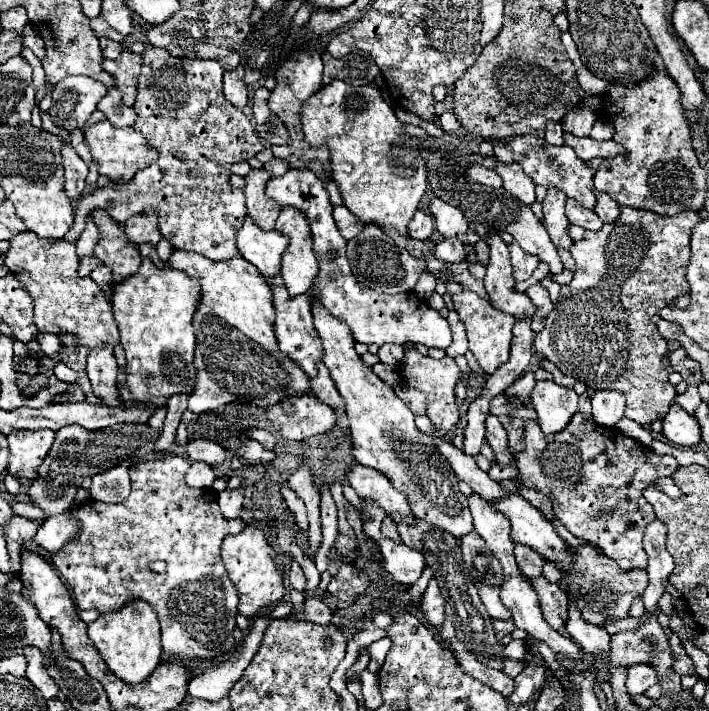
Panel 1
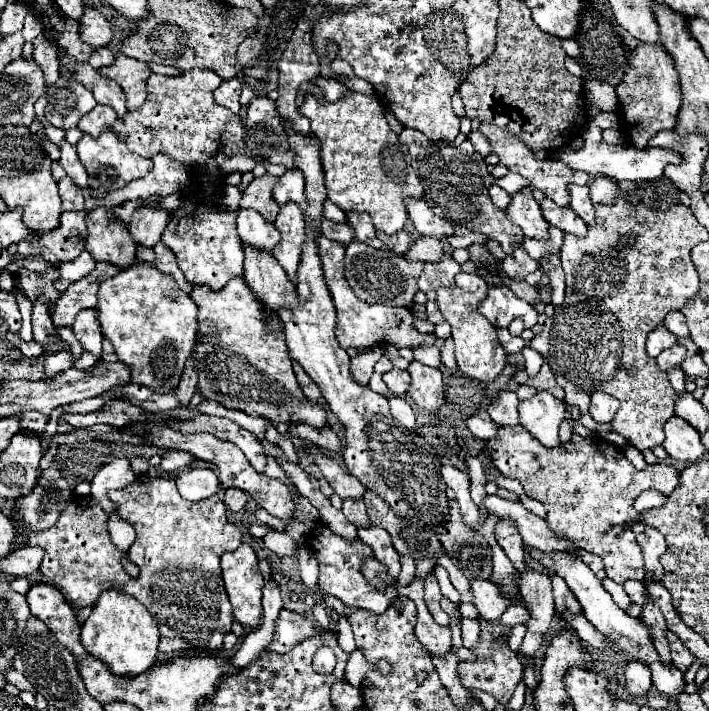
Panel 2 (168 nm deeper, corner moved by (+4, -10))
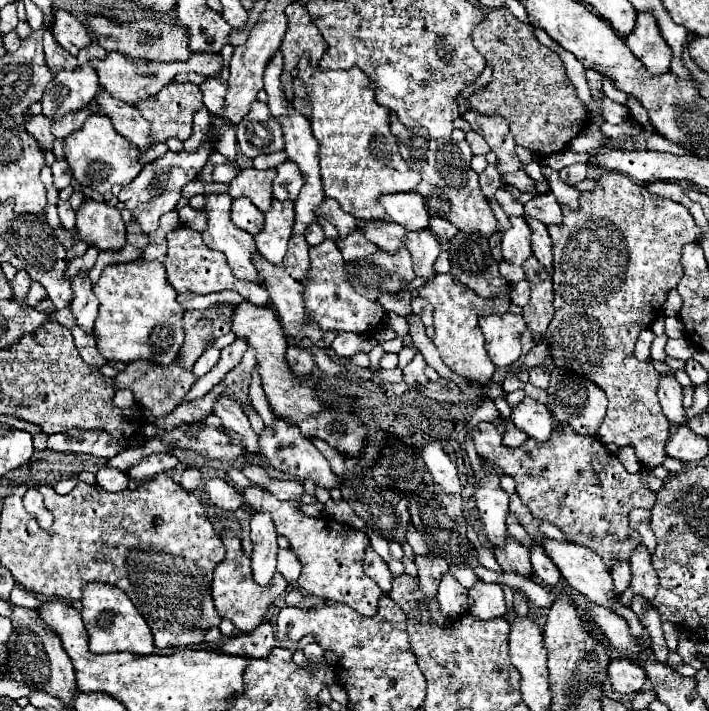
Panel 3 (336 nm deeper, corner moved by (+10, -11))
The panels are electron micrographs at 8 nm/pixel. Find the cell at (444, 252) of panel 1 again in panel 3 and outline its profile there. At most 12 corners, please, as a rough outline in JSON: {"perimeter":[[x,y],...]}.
{"perimeter":[[380,221],[360,229],[382,251],[394,255],[406,245],[404,227]]}

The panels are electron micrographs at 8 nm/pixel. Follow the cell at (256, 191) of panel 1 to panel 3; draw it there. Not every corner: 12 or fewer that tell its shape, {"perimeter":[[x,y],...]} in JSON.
{"perimeter":[[242,169],[230,197],[248,197],[262,213],[272,205],[276,169]]}

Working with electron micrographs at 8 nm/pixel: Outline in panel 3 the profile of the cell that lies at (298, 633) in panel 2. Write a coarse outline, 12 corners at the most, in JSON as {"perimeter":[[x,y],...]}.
{"perimeter":[[264,621],[252,633],[220,645],[240,657],[266,657],[276,647],[274,625]]}

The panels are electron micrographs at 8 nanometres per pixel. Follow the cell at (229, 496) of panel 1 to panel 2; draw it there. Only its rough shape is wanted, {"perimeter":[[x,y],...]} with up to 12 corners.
{"perimeter":[[228,488],[224,502],[232,512],[244,508],[246,492]]}

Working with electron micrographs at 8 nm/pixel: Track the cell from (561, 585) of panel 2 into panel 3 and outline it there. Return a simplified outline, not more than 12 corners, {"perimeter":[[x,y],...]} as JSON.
{"perimeter":[[534,545],[534,575],[546,587],[556,587],[562,579],[558,567],[546,559],[542,547]]}

